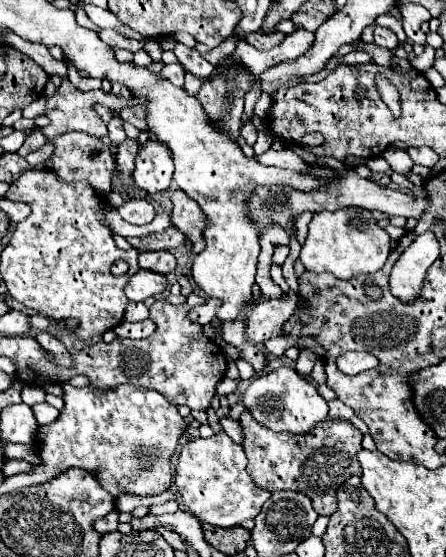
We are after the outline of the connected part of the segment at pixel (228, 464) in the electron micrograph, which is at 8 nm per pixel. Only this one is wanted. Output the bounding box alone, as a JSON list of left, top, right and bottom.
[175,433,271,529]

